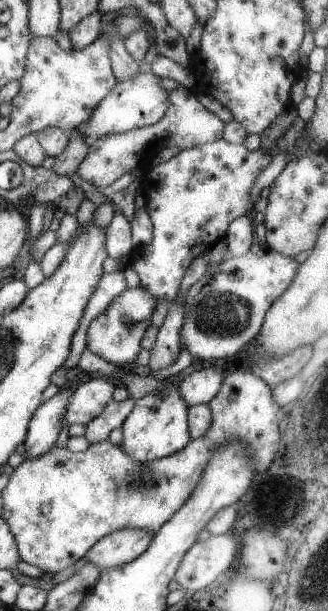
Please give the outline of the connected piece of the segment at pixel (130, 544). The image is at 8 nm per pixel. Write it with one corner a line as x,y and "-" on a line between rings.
121,528
103,536
84,557
89,564
101,568
101,571
117,568
141,556
149,548
154,536
153,532
141,528

